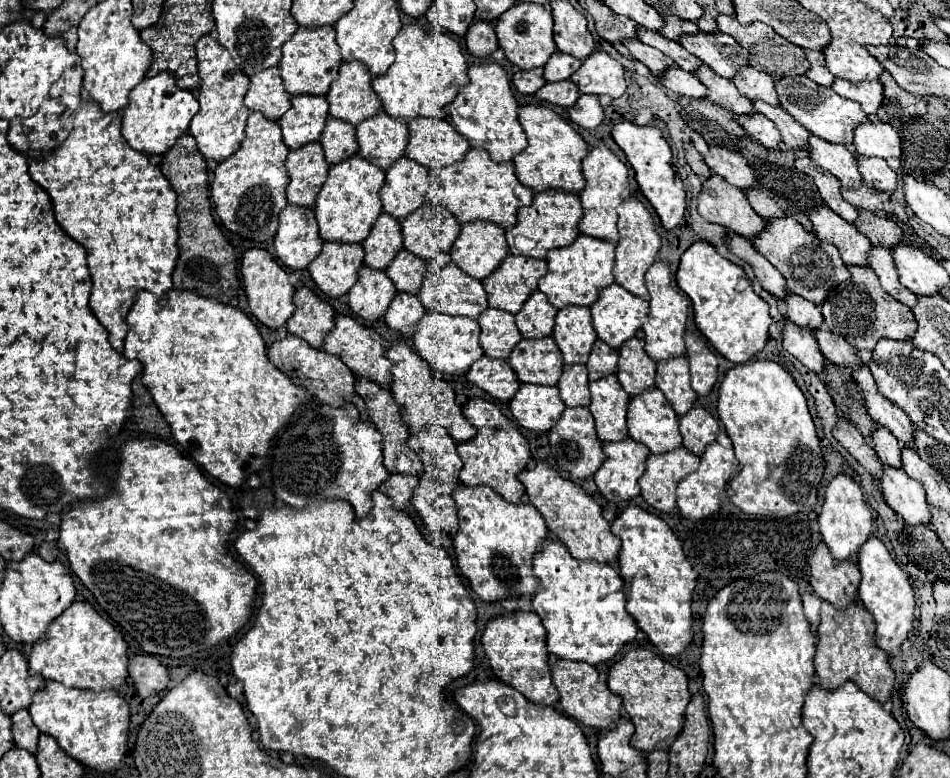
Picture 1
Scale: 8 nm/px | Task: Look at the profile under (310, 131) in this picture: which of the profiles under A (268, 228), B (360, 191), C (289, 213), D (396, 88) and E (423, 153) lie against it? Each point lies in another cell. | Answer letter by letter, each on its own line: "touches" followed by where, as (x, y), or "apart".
A: touches (282, 136)
B: apart
C: apart
D: apart
E: apart

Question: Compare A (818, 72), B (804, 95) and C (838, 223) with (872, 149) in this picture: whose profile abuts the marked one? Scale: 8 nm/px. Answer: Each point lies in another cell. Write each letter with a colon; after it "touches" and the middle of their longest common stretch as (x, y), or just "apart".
A: apart
B: touches (855, 128)
C: apart

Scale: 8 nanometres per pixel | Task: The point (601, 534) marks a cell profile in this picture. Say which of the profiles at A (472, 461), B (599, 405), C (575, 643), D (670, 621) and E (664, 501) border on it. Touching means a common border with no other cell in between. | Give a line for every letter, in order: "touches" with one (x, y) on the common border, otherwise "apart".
A: touches (519, 480)
B: apart
C: touches (578, 558)
D: touches (618, 541)
E: apart

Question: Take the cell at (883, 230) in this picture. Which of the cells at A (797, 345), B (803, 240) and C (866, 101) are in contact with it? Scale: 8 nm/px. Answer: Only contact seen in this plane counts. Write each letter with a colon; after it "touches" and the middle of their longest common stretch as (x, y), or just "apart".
A: apart
B: apart
C: apart

